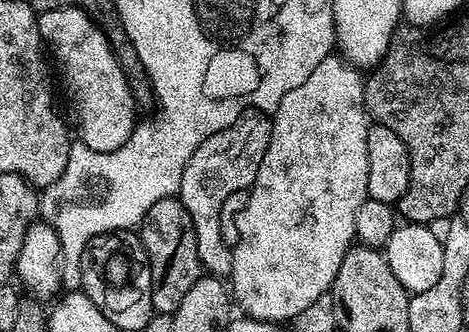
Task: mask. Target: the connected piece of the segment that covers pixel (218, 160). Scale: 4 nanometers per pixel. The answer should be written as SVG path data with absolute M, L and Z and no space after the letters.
M246 112L220 134L213 134L197 151L193 153L192 165L183 168L179 197L191 216L191 224L195 224L195 244L199 248L199 260L202 267L213 276L229 276L233 273L233 252L230 243L226 242L221 231L221 209L232 194L248 191L255 176L259 172L259 164L263 164L263 155L267 152L267 144L271 144L273 123L265 112Z

